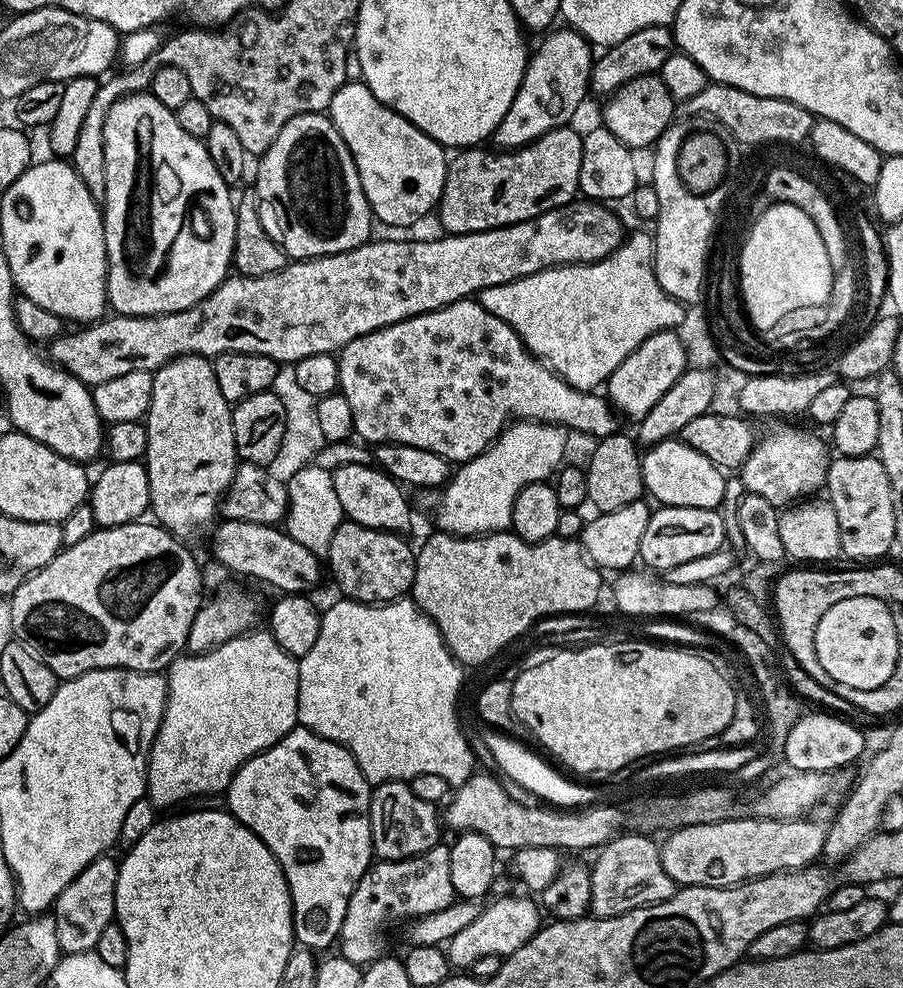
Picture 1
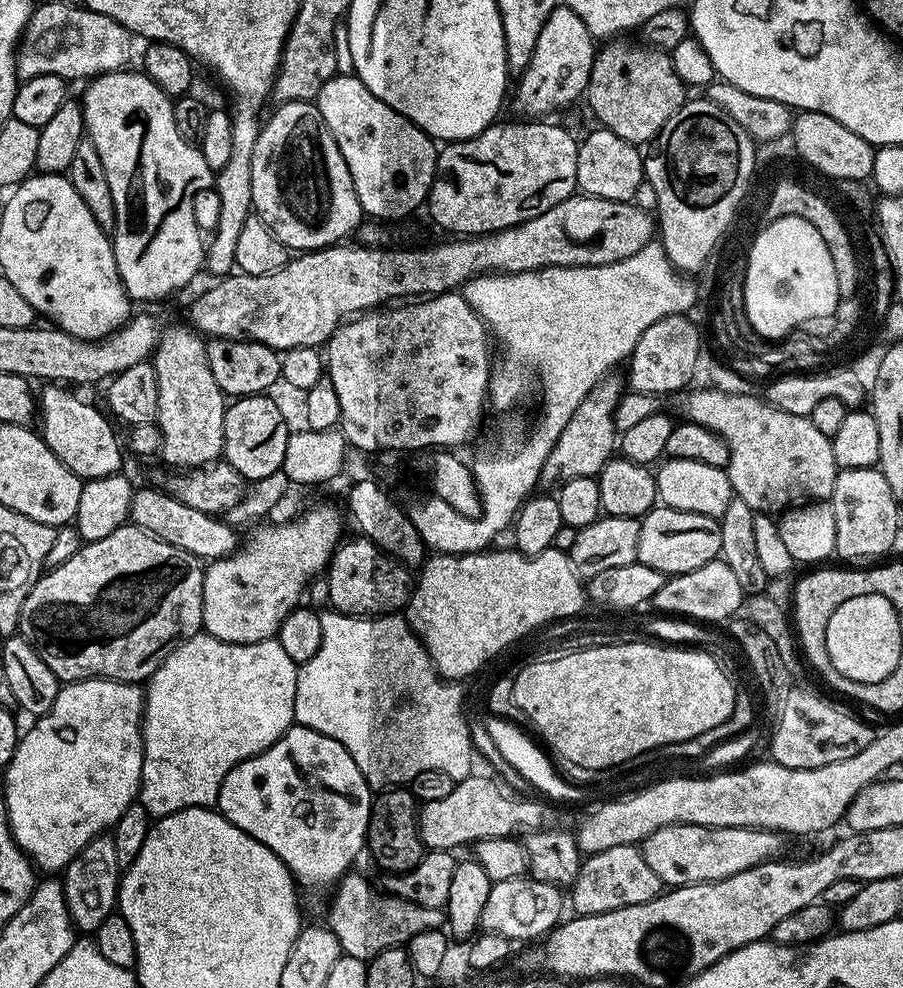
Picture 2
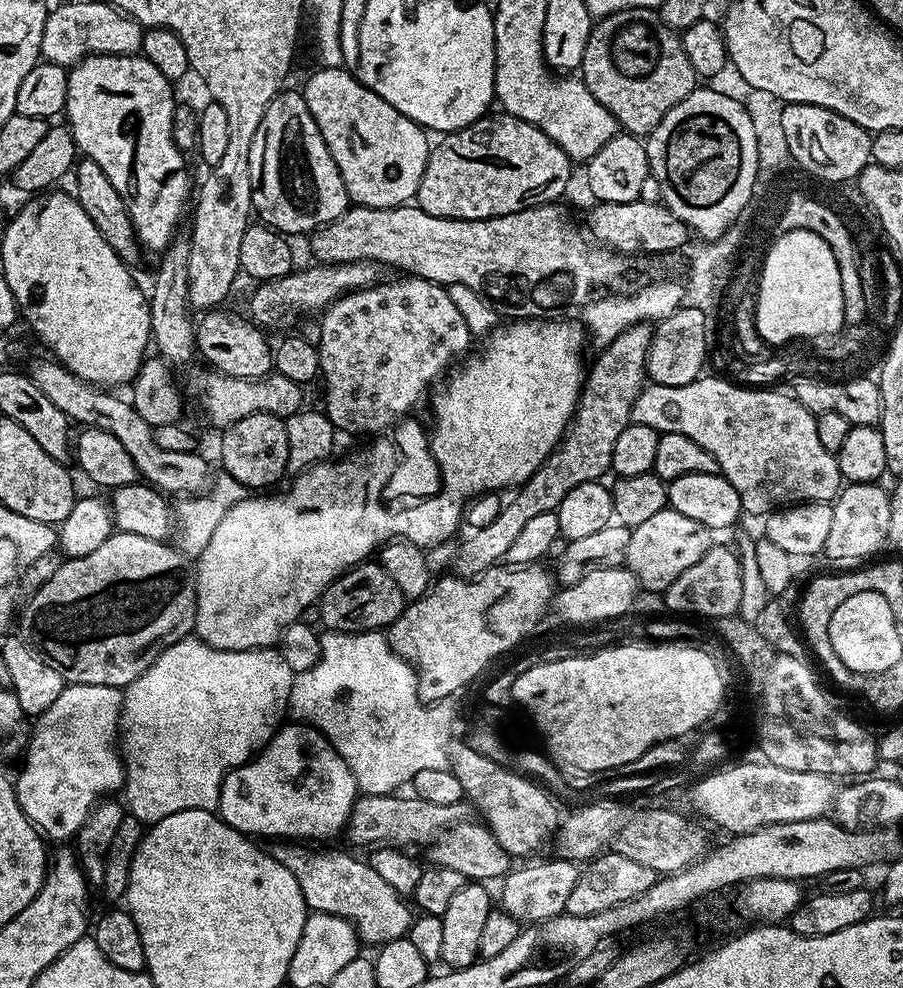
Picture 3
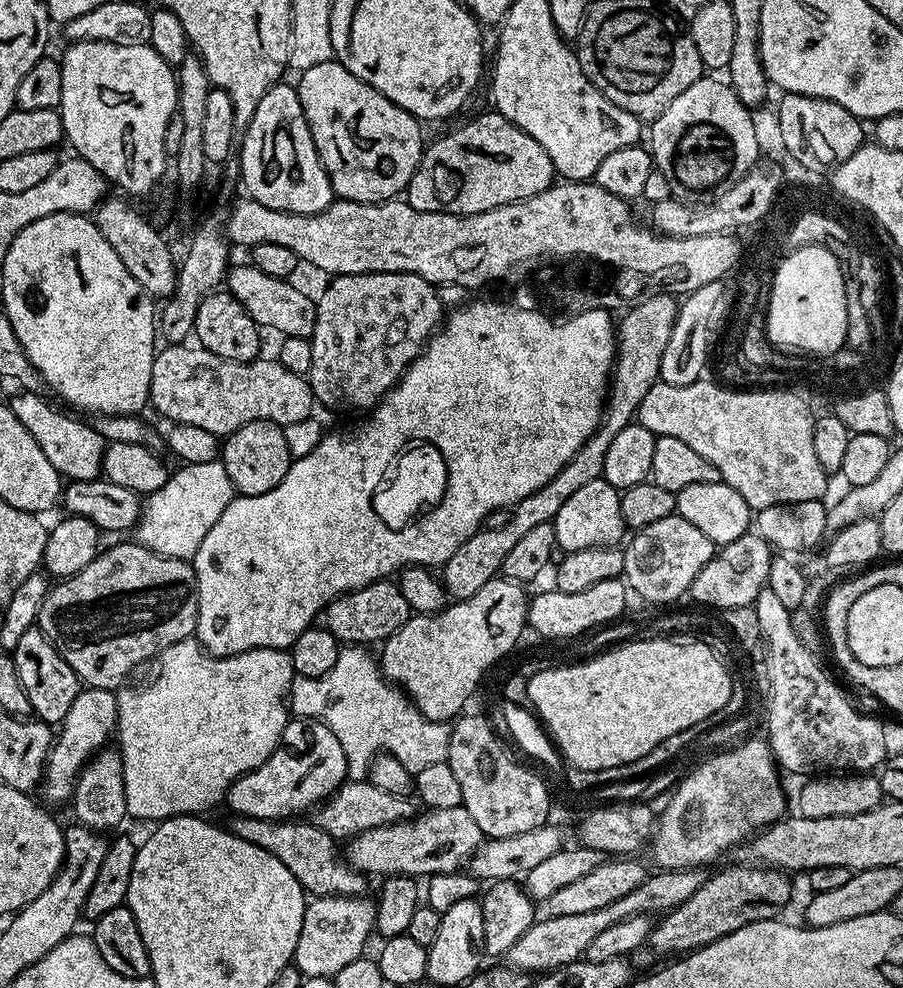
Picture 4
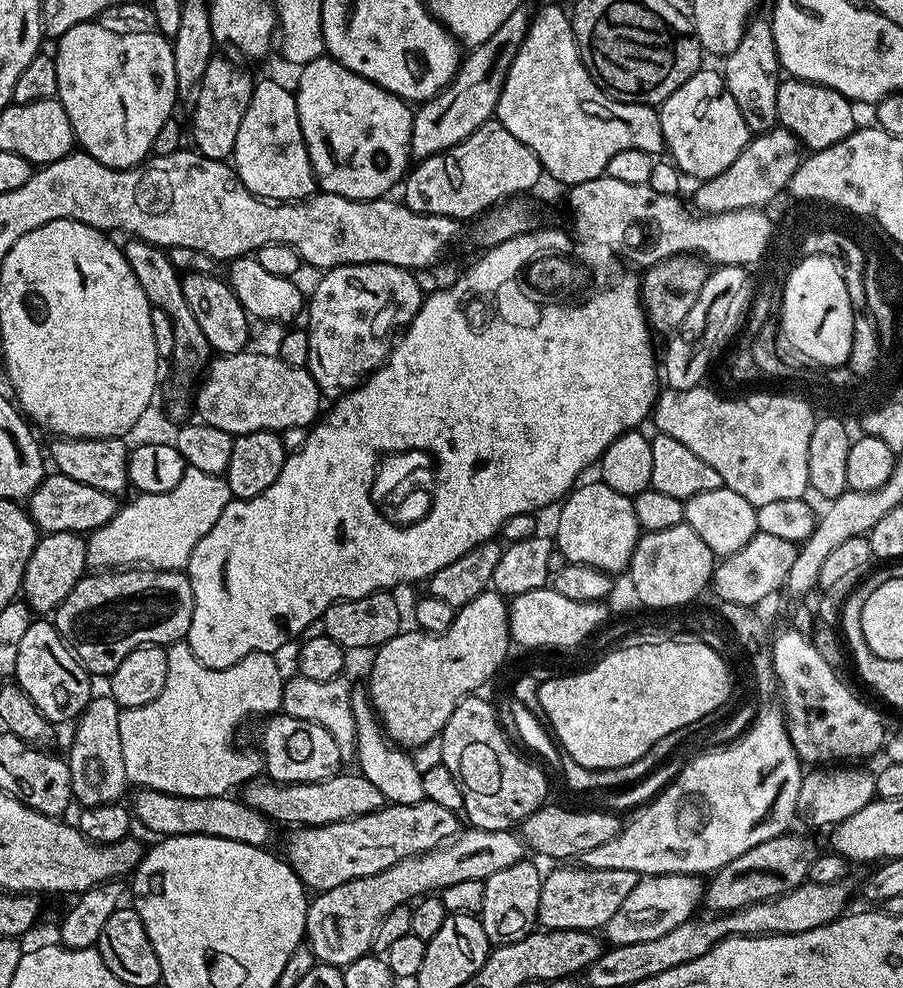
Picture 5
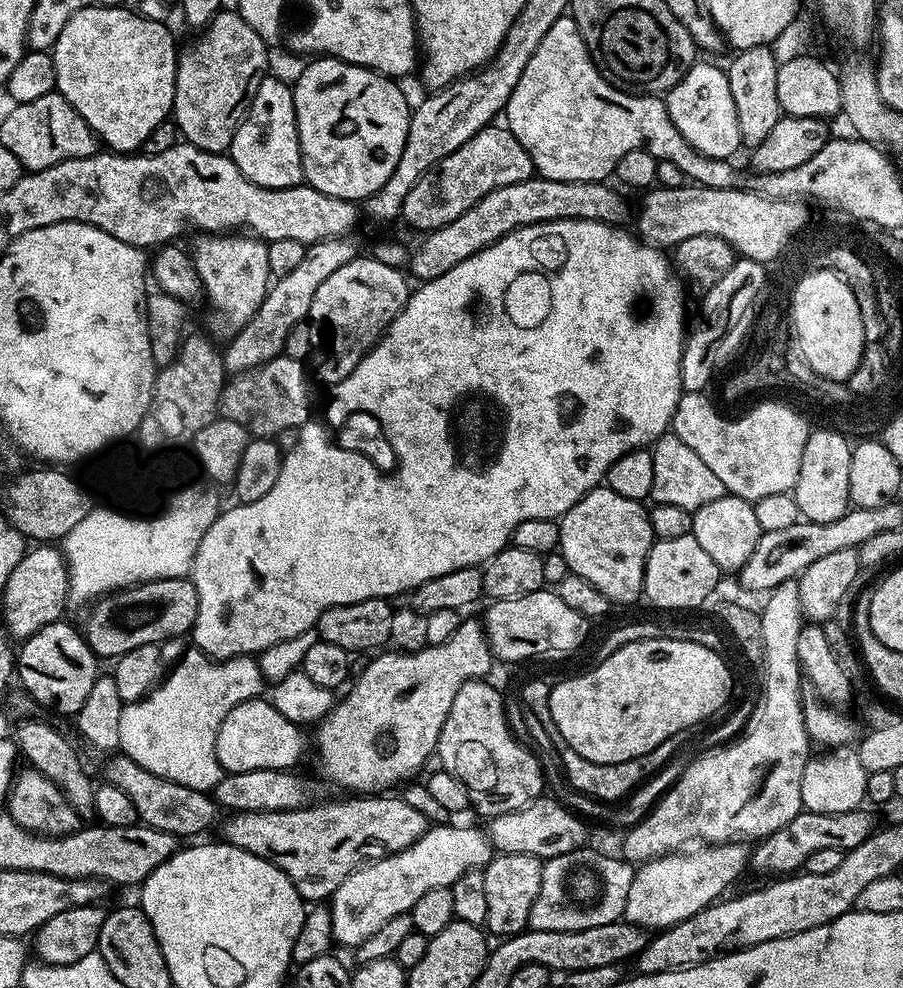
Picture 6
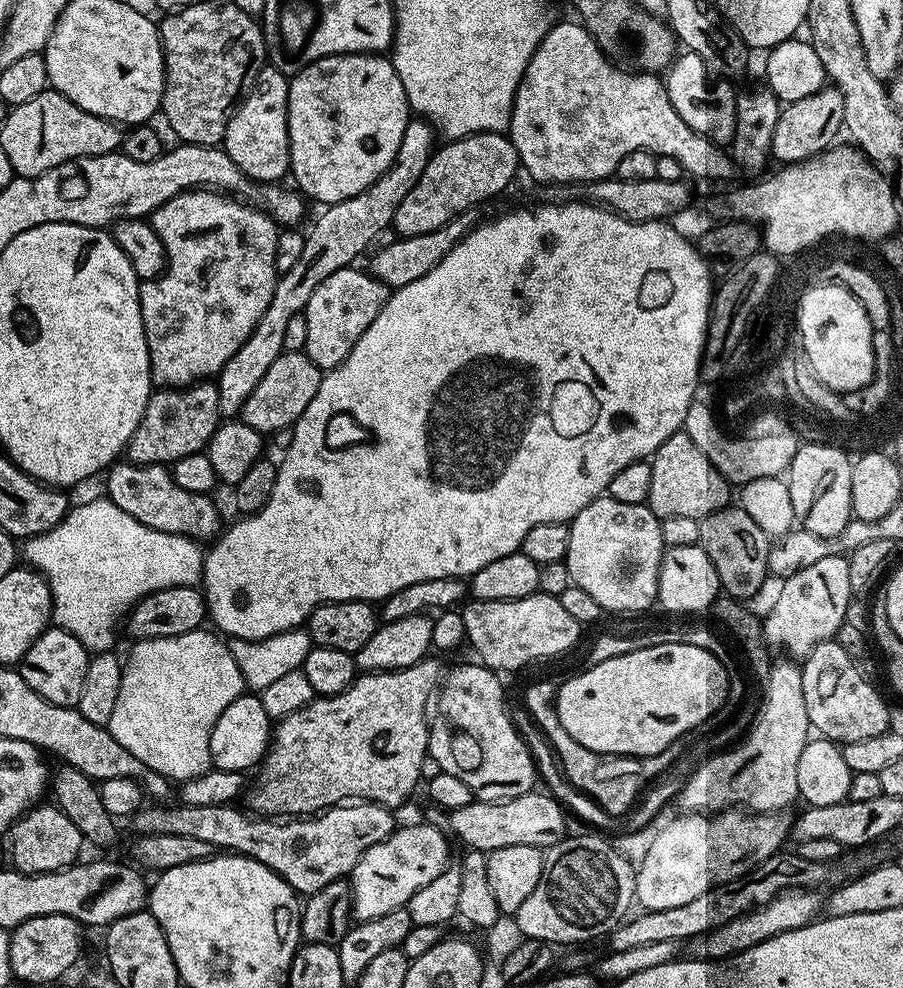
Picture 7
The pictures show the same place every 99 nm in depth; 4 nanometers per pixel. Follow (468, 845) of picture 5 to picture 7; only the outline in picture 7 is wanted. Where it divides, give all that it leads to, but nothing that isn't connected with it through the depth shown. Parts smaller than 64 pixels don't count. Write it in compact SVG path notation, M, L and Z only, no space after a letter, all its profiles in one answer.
M408 824L405 828L404 825L397 827L378 846L370 846L350 873L353 917L357 921L373 920L407 906L422 886L427 886L450 866L449 837L445 836L432 824Z

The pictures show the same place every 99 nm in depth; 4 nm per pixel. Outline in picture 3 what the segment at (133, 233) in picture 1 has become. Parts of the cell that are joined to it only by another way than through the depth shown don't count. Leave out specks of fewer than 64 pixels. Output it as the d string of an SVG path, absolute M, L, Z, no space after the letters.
M133 54L130 56L87 56L80 63L72 65L68 73L68 97L66 98L66 106L64 112L68 120L67 127L72 130L72 137L76 143L77 149L87 159L98 162L98 166L102 166L102 171L106 173L106 178L110 178L110 182L114 182L114 190L118 190L118 194L122 194L122 198L128 207L128 213L132 219L132 225L136 231L136 238L140 241L145 249L148 248L155 254L163 253L167 248L172 237L176 235L181 227L180 219L184 216L184 207L188 204L188 195L193 195L194 184L192 188L192 180L188 177L188 168L184 165L186 160L185 153L178 150L178 146L174 146L174 138L172 137L172 109L174 107L174 99L172 100L173 85L166 78L162 78L161 72L150 63L145 56Z

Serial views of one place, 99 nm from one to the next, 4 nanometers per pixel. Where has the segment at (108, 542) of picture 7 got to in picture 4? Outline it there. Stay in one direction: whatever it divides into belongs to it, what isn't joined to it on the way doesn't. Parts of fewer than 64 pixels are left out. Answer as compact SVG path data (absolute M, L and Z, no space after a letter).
M223 459L184 464L169 475L162 490L147 493L142 504L140 523L134 529L135 539L159 556L191 561L198 546L202 546L202 538L210 534L210 526L222 518L222 510L226 510L233 499L234 489Z

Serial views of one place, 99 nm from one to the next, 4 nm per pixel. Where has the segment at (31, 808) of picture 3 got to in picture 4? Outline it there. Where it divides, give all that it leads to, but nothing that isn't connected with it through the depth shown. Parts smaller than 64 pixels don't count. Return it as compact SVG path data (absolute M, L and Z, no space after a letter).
M85 687L74 698L74 706L70 706L70 714L66 714L63 724L59 725L58 735L48 754L48 767L42 781L42 793L44 792L43 799L49 805L60 804L63 800L64 803L71 801L80 771L96 752L109 743L115 731L116 692L107 688Z

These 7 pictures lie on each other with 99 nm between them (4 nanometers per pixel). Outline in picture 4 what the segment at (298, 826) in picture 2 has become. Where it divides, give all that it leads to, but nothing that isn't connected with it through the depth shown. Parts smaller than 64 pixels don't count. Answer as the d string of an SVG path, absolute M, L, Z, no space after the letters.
M292 718L284 727L280 745L273 750L270 758L266 758L266 762L262 766L258 766L252 772L247 772L228 787L226 808L236 812L232 814L237 817L249 816L250 818L266 818L267 820L296 818L299 817L299 812L306 811L305 813L307 813L327 800L344 783L347 774L348 759L346 754L342 754L342 746L338 746L338 738L334 738L334 734L330 734L327 726L316 720Z

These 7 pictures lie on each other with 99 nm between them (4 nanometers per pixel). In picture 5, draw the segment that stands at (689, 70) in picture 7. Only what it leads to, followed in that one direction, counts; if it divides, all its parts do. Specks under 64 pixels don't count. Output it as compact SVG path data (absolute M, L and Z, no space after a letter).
M719 71L695 72L659 105L658 111L667 155L685 177L693 176L696 182L722 174L722 170L726 170L726 166L742 154L750 139L746 122L738 110L738 102L734 102Z

